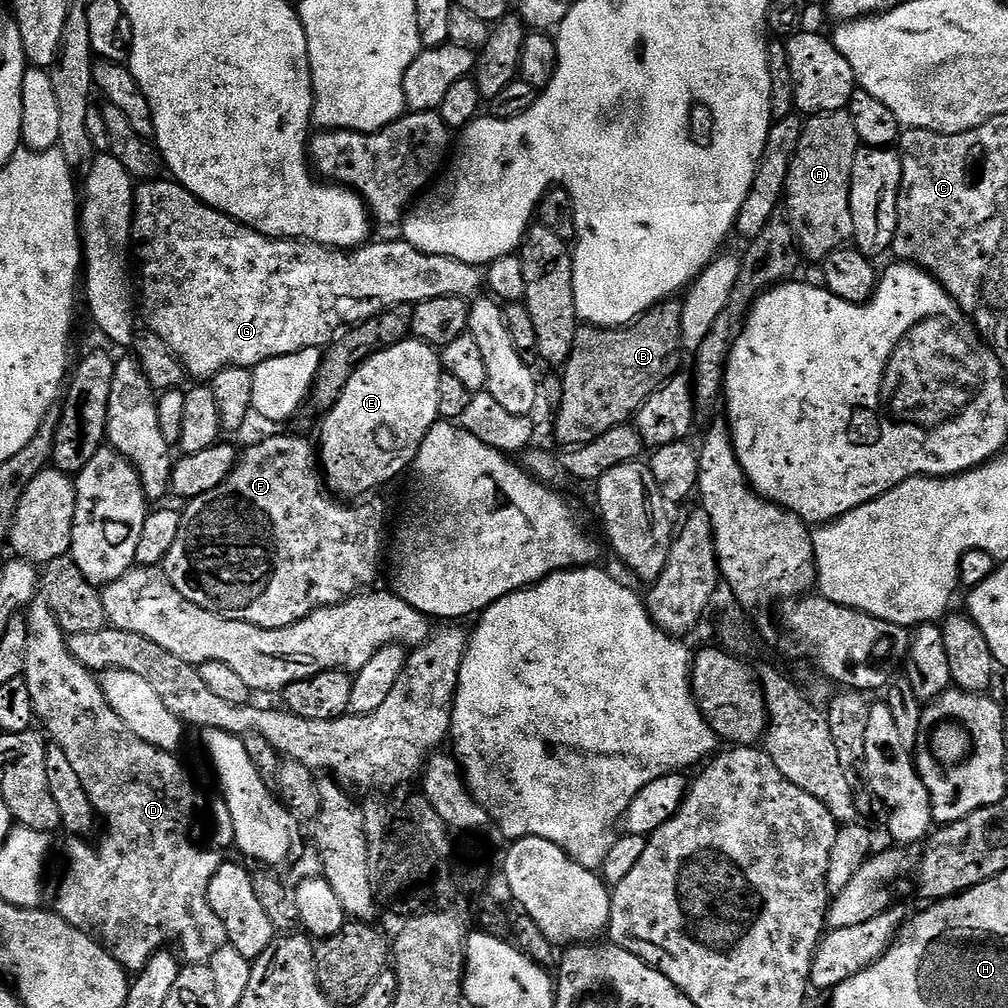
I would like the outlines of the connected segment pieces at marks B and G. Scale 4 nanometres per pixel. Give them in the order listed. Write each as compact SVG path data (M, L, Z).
M676 298L655 304L623 328L577 327L574 350L562 368L562 404L554 412L560 446L585 444L614 426L629 423L646 398L681 371L681 338L682 303Z
M153 178L137 183L134 188L134 207L132 210L132 248L134 249L134 260L140 263L138 268L138 296L142 301L143 323L184 364L185 373L189 377L197 376L197 381L208 382L212 377L218 375L223 368L250 368L255 369L257 364L266 362L275 356L285 356L301 352L307 348L323 349L324 344L333 343L332 335L339 328L347 329L349 326L362 324L373 316L387 312L389 308L396 308L399 304L418 305L434 298L462 298L471 301L481 295L480 287L486 284L486 276L475 264L458 262L458 258L450 258L442 254L426 254L414 246L410 246L403 239L396 241L368 242L359 248L344 251L338 248L325 248L322 244L289 240L287 238L273 238L264 236L254 228L225 216L216 208L204 204L194 194L190 194L188 188L183 188L171 178Z

